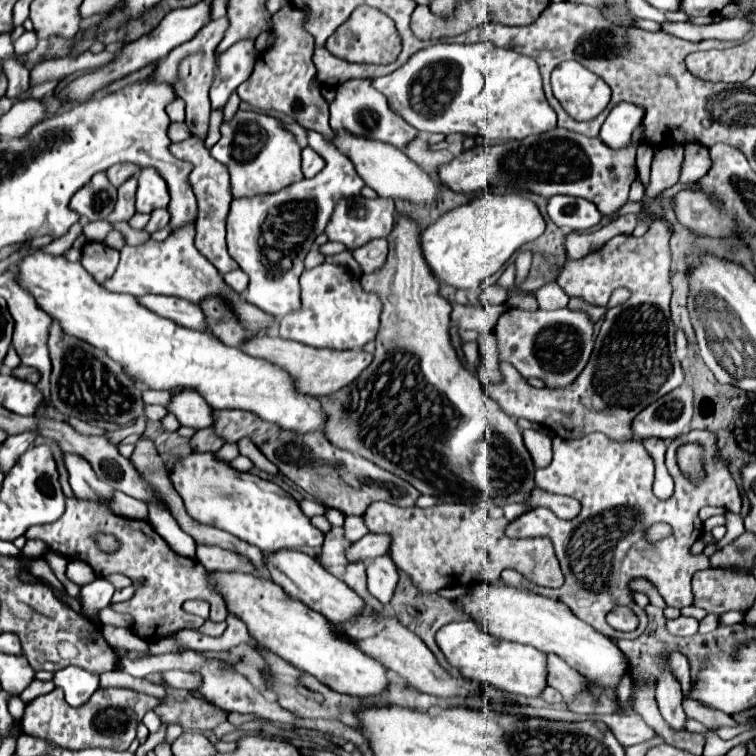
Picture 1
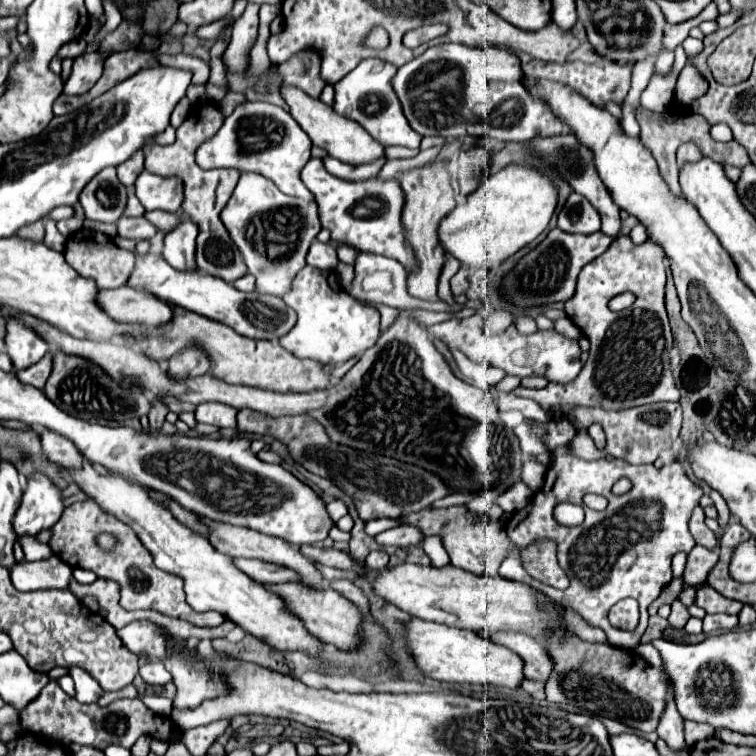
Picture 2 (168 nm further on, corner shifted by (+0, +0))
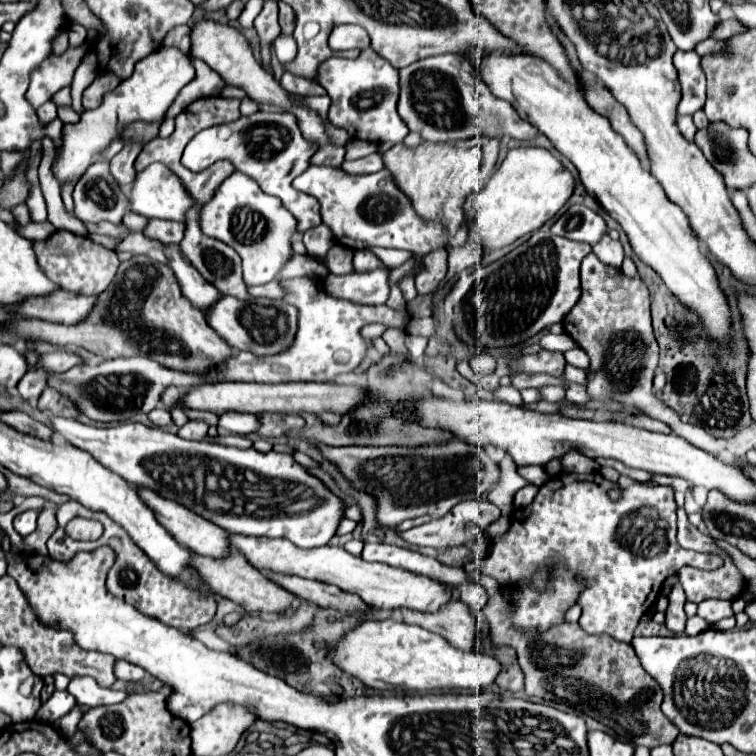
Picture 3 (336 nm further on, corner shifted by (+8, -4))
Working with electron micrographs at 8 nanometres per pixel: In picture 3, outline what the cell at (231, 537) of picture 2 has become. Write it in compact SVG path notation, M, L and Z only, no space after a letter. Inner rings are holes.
M136 486L136 492L140 496L140 500L154 512L156 520L176 538L176 542L180 542L184 548L190 548L202 556L212 556L212 558L222 558L226 556L226 552L230 550L230 542L228 542L228 532L220 530L220 526L204 520L202 516L196 516L192 510L188 510L186 506L174 502L174 500L168 500L168 498L162 498L158 492L154 490L148 490L144 486Z

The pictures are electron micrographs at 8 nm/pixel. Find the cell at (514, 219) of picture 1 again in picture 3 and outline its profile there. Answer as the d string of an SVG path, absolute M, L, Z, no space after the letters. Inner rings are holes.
M512 148L502 166L490 178L486 190L468 196L466 220L470 224L470 242L484 248L508 246L550 220L568 202L572 192L574 176L546 148Z

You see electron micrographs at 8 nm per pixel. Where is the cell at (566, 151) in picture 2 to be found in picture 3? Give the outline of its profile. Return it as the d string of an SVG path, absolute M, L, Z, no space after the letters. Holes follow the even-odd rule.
M608 234L596 246L592 246L592 252L598 256L600 262L604 262L608 266L616 266L616 268L622 266L622 260L624 260L622 244L612 240Z

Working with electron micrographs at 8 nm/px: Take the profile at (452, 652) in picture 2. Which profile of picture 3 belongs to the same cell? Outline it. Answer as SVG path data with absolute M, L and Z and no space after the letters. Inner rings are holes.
M364 620L340 636L338 644L328 652L332 662L346 674L368 684L390 684L408 692L428 692L442 688L484 690L500 674L496 658L480 652L462 652L438 634L400 620Z

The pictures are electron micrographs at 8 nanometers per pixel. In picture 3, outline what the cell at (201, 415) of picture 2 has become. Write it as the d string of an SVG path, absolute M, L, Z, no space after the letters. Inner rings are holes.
M220 414L220 424L222 430L230 432L230 434L240 434L240 436L248 436L254 434L260 426L260 418L256 414Z

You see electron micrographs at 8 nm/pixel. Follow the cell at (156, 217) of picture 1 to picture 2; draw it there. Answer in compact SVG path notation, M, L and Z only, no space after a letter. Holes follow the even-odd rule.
M120 218L118 220L118 234L124 238L138 238L138 240L150 240L156 234L156 226L148 222L146 218Z

